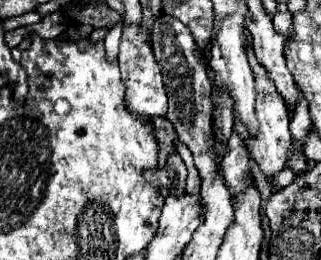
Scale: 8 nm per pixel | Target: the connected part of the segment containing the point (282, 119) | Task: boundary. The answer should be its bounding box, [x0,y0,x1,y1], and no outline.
[243,34,291,180]

